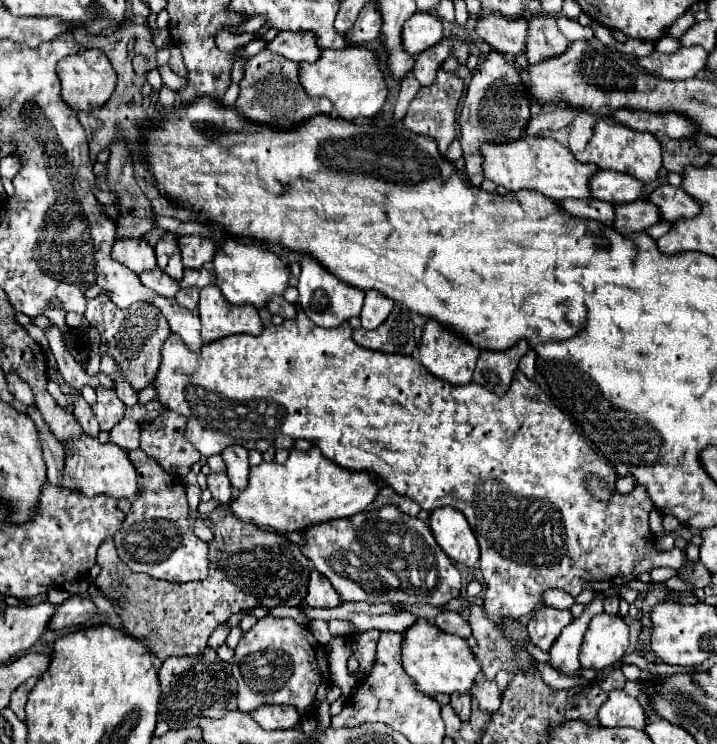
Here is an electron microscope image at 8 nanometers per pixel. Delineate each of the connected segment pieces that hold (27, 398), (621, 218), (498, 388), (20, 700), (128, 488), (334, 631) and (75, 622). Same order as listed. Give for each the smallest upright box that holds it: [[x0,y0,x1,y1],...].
[[6,375,36,407],[614,199,662,235],[474,347,528,395],[8,679,38,721],[64,435,140,499],[328,620,360,637],[50,595,96,629]]

